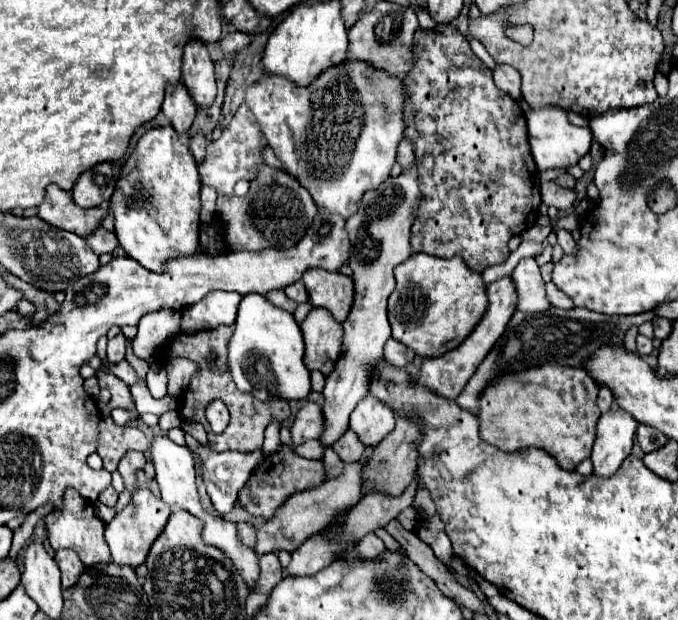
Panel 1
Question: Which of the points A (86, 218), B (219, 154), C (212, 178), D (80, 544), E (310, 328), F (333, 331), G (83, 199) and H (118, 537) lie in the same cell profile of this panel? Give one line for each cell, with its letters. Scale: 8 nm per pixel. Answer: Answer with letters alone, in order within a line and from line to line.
A
B C
D
E F
G
H

